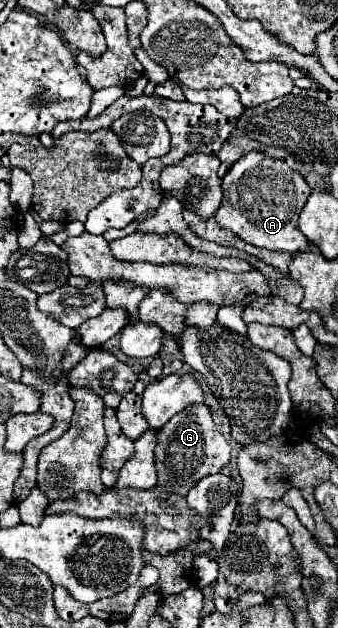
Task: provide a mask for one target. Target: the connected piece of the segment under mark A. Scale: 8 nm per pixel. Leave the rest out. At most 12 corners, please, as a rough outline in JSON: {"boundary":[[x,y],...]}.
{"boundary":[[249,152],[223,176],[215,222],[259,248],[307,252],[309,184]]}

